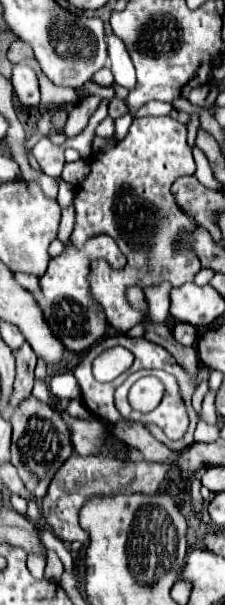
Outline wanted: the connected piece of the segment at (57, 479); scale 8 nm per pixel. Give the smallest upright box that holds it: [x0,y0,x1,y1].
[41,455,169,545]

